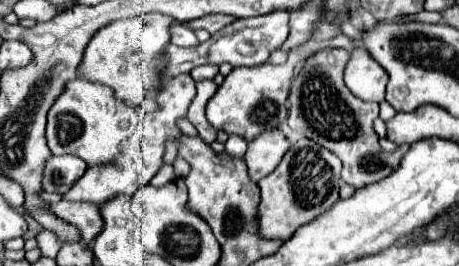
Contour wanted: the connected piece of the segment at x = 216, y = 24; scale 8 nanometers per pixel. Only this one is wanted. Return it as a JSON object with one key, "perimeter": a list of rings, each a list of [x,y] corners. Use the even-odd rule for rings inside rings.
{"perimeter":[[[201,16],[201,18],[197,18],[197,20],[189,20],[189,22],[183,22],[183,26],[187,26],[187,28],[193,28],[193,30],[199,30],[199,28],[203,28],[203,30],[207,30],[209,34],[215,34],[217,30],[221,30],[225,24],[229,24],[229,22],[233,22],[235,18],[233,16]]]}

